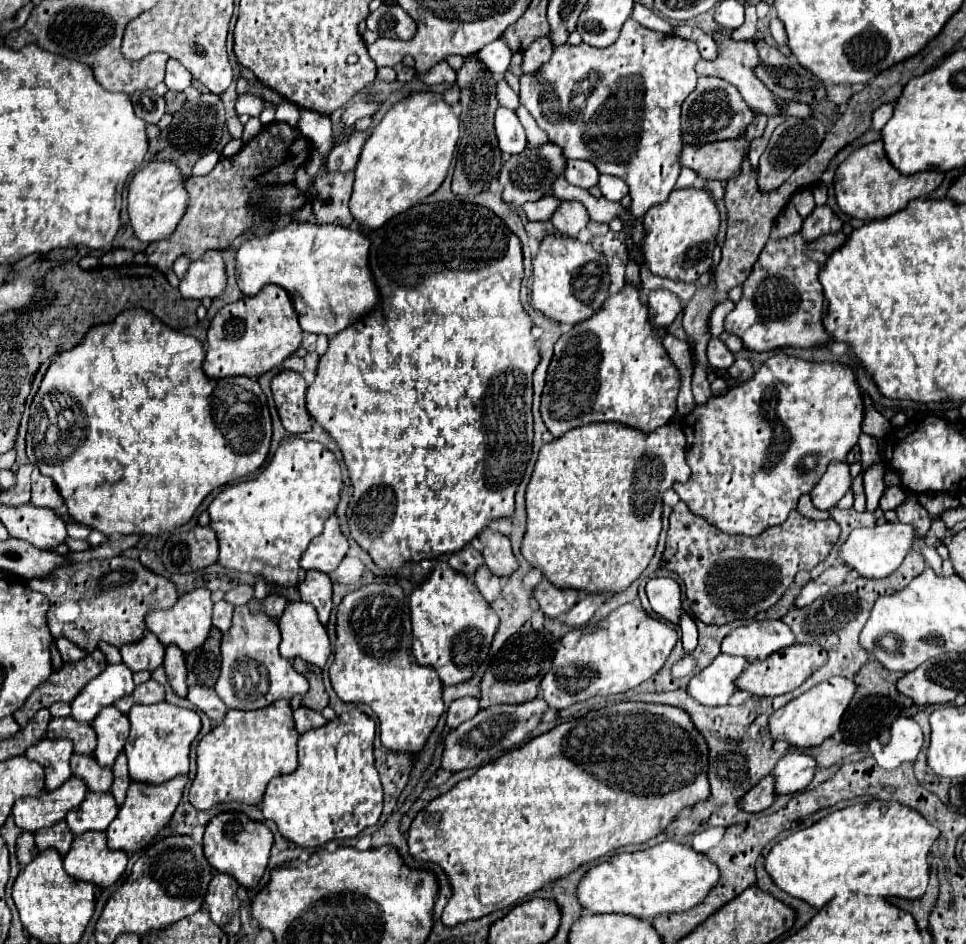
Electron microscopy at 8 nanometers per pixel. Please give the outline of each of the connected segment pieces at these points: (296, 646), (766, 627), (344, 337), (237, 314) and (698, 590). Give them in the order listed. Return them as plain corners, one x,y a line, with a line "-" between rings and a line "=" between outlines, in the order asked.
289,602
279,618
281,656
287,660
303,658
319,668
325,666
331,648
325,626
319,622
315,608
307,602
=
763,620
739,626
731,634
727,634
727,638
723,638
721,642
721,652
743,656
753,662
765,660
773,652
791,646
793,642
795,636
791,634
787,624
783,624
781,620
=
437,202
415,204
403,214
393,216
381,228
369,234
369,266
381,298
381,304
369,310
363,318
335,334
329,340
327,352
319,358
317,376
307,388
309,414
333,436
343,452
345,464
351,474
353,500
347,512
347,526
353,540
369,552
375,564
383,570
397,570
409,560
431,560
443,554
453,554
467,546
491,520
507,518
515,510
515,490
525,474
531,458
533,442
533,416
531,416
531,374
539,364
539,352
531,336
531,316
525,312
519,300
519,288
523,280
523,254
519,238
507,228
507,224
489,208
471,202
=
269,284
255,296
245,296
233,304
223,306
211,320
207,332
207,356
203,370
209,378
227,376
249,376
269,372
279,366
285,358
295,354
301,346
301,326
297,322
297,312
287,290
=
685,502
673,508
669,524
661,566
681,576
693,616
717,626
753,618
757,612
769,610
783,596
799,570
813,570
827,558
841,534
833,518
809,520
793,510
781,526
765,530
759,538
735,538
707,526
703,518
691,514

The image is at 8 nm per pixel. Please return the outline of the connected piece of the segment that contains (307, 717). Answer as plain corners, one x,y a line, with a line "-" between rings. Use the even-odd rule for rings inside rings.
299,706
297,710
293,710
293,718
295,718
295,726
297,726
299,734
303,734
303,732
307,732
311,728
323,726
327,722
321,712
315,712
315,710
305,708
305,706

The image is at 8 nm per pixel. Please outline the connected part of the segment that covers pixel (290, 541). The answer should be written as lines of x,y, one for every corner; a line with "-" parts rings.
299,436
283,438
271,462
257,474
257,478
227,486
209,504
211,514
209,526
215,530
219,538
219,550
221,550
219,562
231,570
263,574
267,584
295,586
299,576
299,558
309,546
309,542
323,532
325,520
335,512
341,488
343,488
341,468
331,450
327,450
319,442
307,442

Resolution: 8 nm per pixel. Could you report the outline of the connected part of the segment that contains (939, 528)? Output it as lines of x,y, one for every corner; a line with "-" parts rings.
933,518
931,530
927,532
927,542
931,542
931,546
939,546
945,538
945,524
939,518

